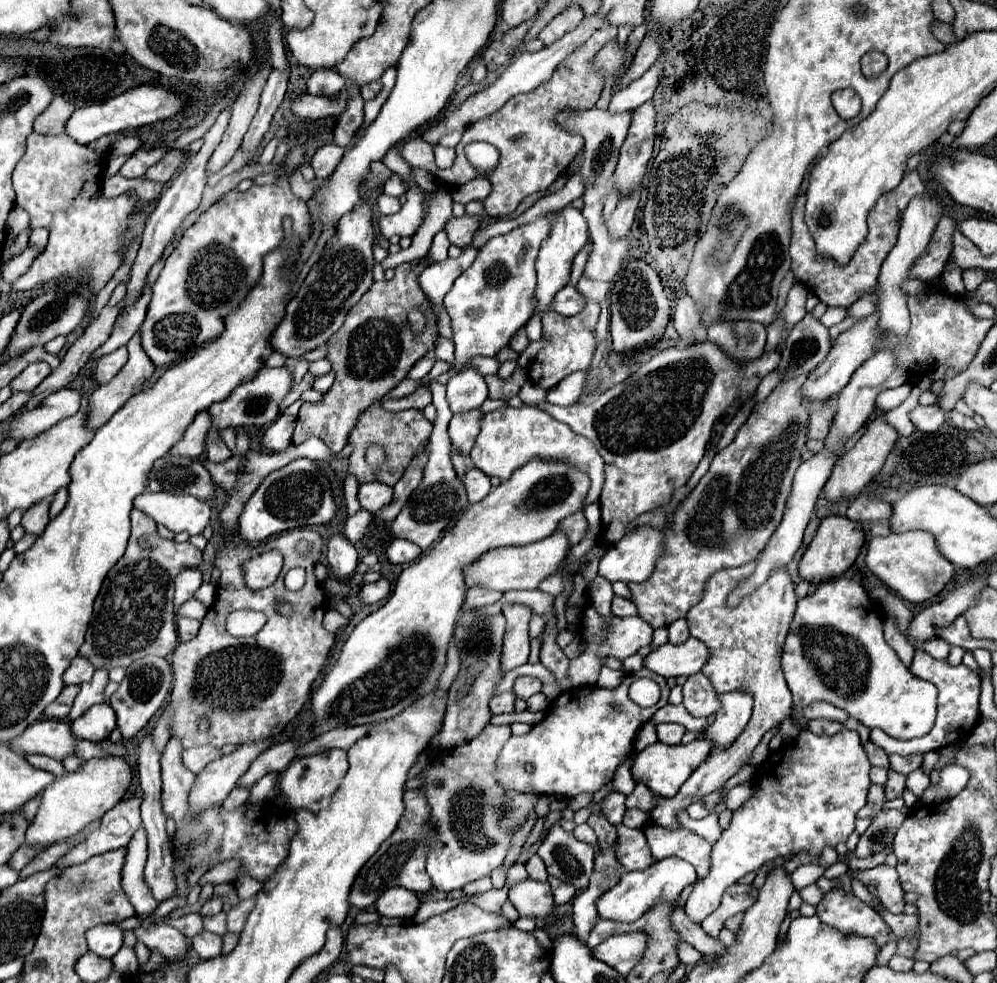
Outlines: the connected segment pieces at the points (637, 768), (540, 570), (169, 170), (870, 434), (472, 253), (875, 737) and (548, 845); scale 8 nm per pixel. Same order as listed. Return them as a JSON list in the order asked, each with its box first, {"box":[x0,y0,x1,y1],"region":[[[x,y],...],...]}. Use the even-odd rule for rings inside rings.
[{"box":[631,736,713,798],"region":[[[699,736],[691,744],[675,744],[675,746],[655,742],[635,756],[633,770],[631,770],[633,778],[637,782],[643,782],[645,786],[649,786],[659,796],[665,796],[665,798],[675,796],[679,786],[691,776],[691,770],[695,770],[699,764],[703,764],[707,760],[707,756],[711,752],[711,744],[713,742],[707,740],[707,736]]]},{"box":[463,532,569,592],"region":[[[555,532],[551,538],[545,538],[543,542],[531,542],[527,546],[505,546],[505,548],[495,548],[485,552],[477,562],[469,564],[463,570],[463,576],[467,580],[467,586],[481,586],[487,590],[499,590],[499,592],[509,592],[509,590],[535,590],[539,584],[551,576],[559,564],[565,560],[569,550],[567,536],[561,532]]]},{"box":[145,150,185,184],"region":[[[169,150],[169,152],[165,152],[165,156],[157,164],[153,164],[147,170],[145,178],[151,178],[155,182],[163,182],[165,184],[179,170],[183,160],[185,160],[185,152],[181,152],[181,150]]]},{"box":[823,416,897,502],"region":[[[877,416],[869,426],[867,426],[867,432],[857,440],[857,444],[847,450],[841,460],[835,464],[835,470],[827,482],[827,486],[823,488],[823,494],[827,500],[831,502],[837,502],[837,500],[843,500],[843,498],[851,498],[855,494],[859,494],[877,474],[879,470],[883,468],[885,464],[885,458],[887,454],[891,452],[891,446],[895,444],[897,440],[897,430],[893,426],[887,424],[887,420],[883,416]]]},{"box":[419,246,477,310],"region":[[[467,246],[467,248],[463,248],[463,256],[461,258],[457,258],[457,260],[447,258],[443,262],[429,264],[419,274],[419,286],[425,292],[431,308],[439,310],[443,306],[443,298],[451,290],[455,278],[459,274],[463,274],[473,264],[475,256],[477,256],[477,250],[471,248],[471,246]]]},{"box":[871,650,979,756],"region":[[[917,650],[913,664],[909,666],[911,674],[929,680],[931,684],[935,684],[937,688],[937,720],[931,728],[931,732],[927,732],[921,738],[913,738],[913,740],[899,740],[893,738],[889,734],[885,734],[879,728],[871,730],[871,742],[875,742],[877,746],[881,746],[887,754],[901,754],[901,756],[909,756],[913,752],[929,752],[929,750],[939,750],[943,746],[949,744],[961,744],[965,742],[967,734],[973,730],[977,718],[979,718],[979,676],[969,670],[965,664],[959,666],[951,666],[949,662],[941,662],[935,660],[933,656],[929,656],[927,652]]]},{"box":[537,824,595,892],"region":[[[559,824],[551,826],[537,854],[543,858],[547,872],[561,882],[573,884],[579,892],[589,884],[595,850],[591,844],[579,842],[565,832]]]}]

